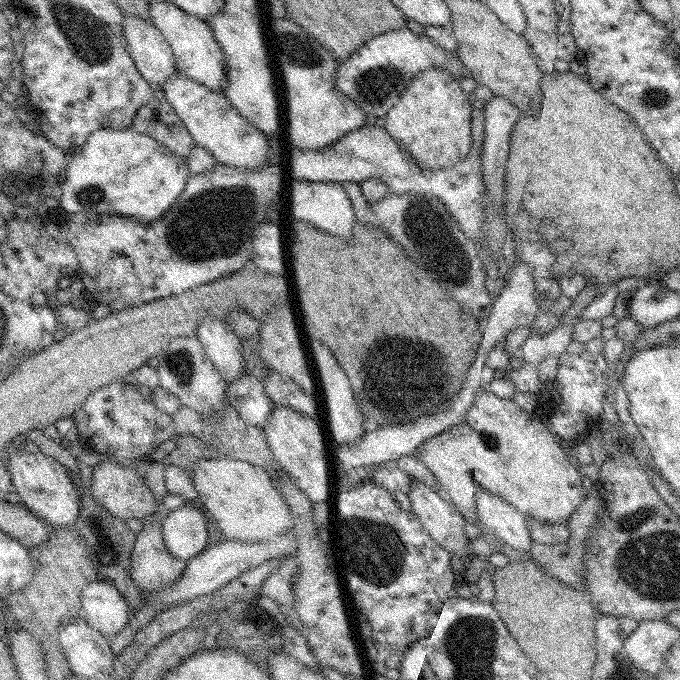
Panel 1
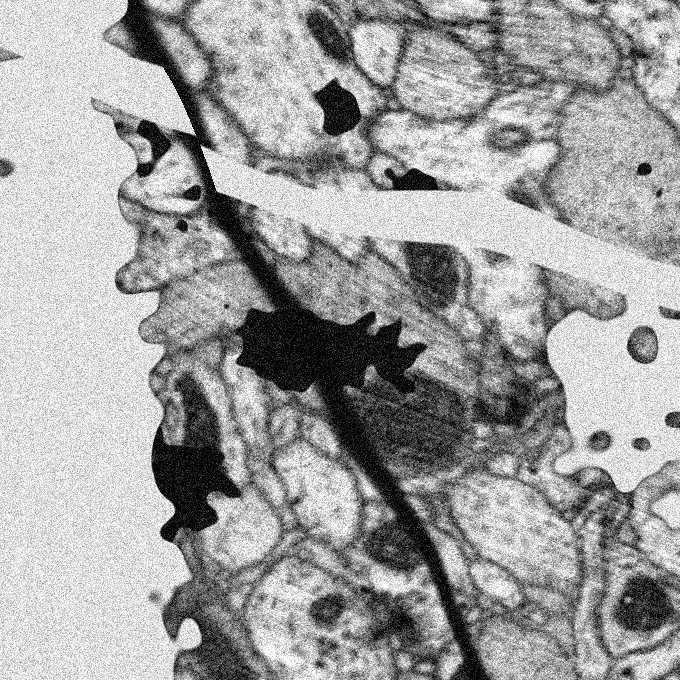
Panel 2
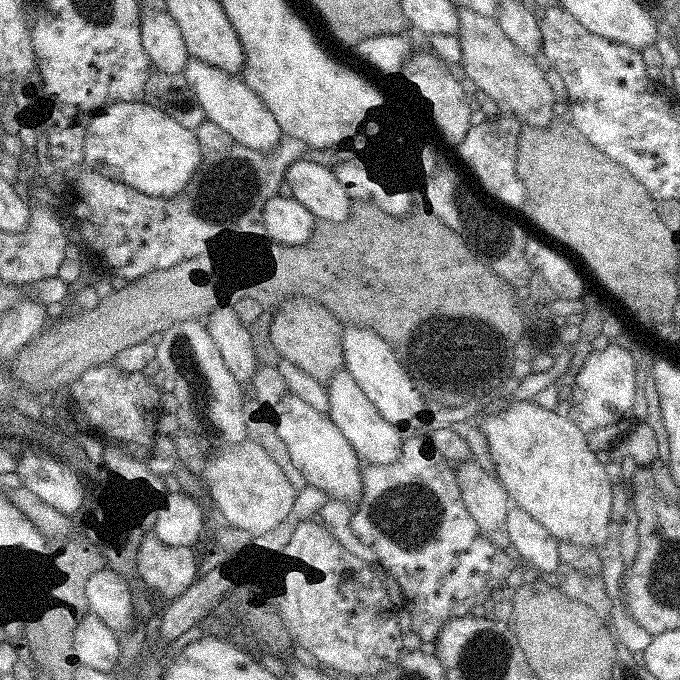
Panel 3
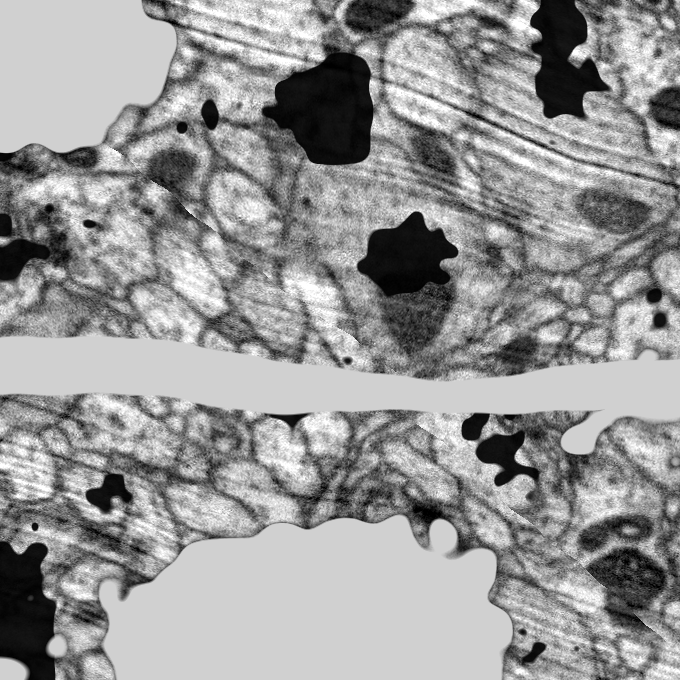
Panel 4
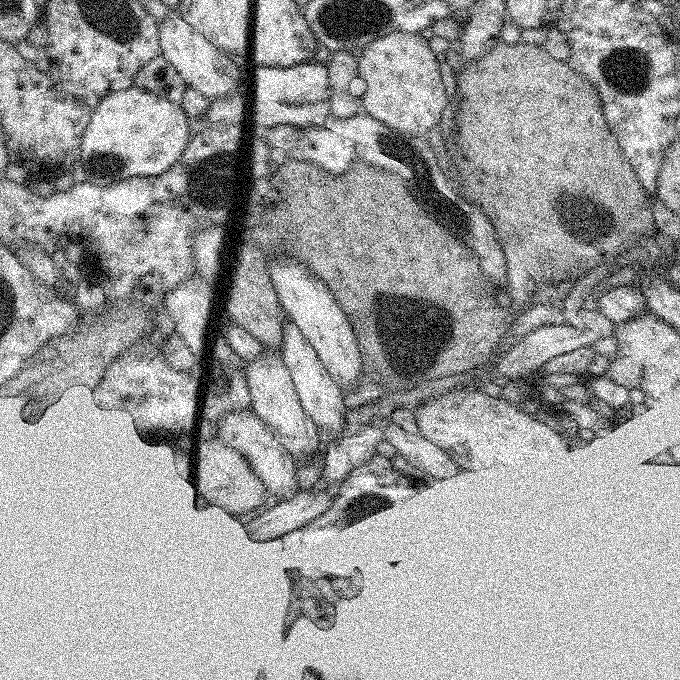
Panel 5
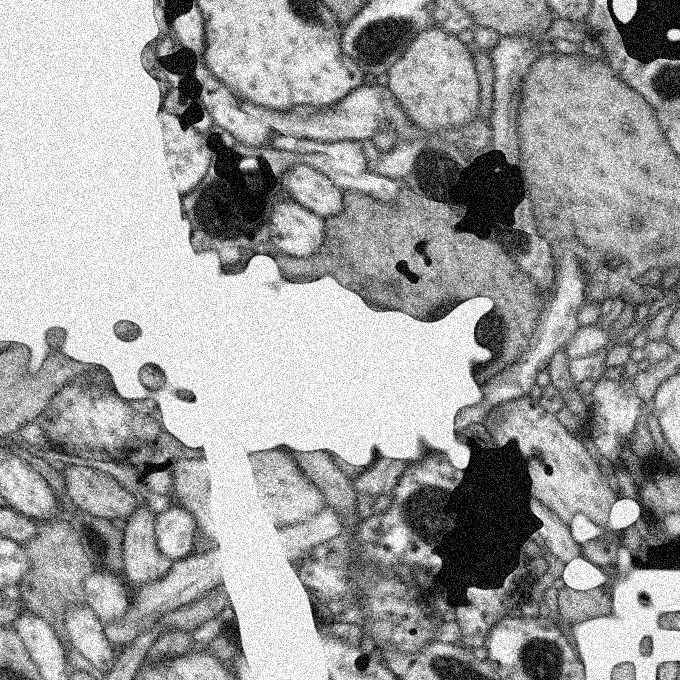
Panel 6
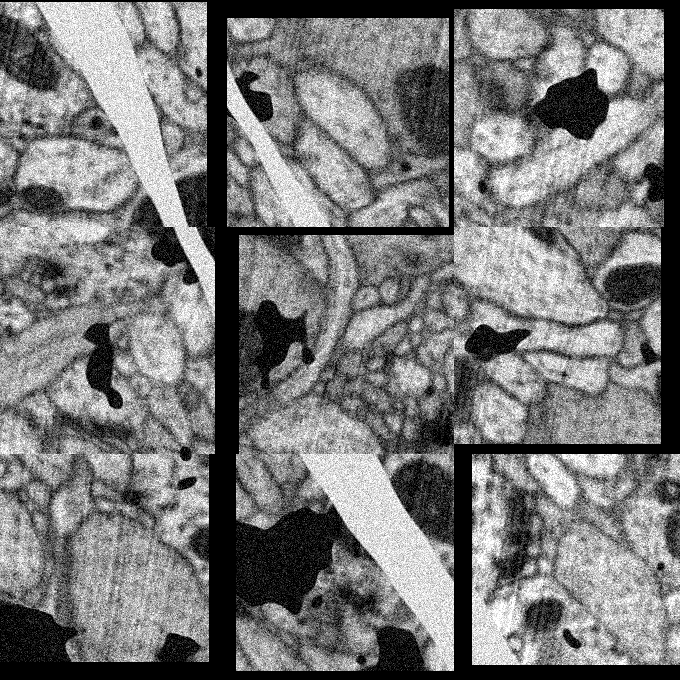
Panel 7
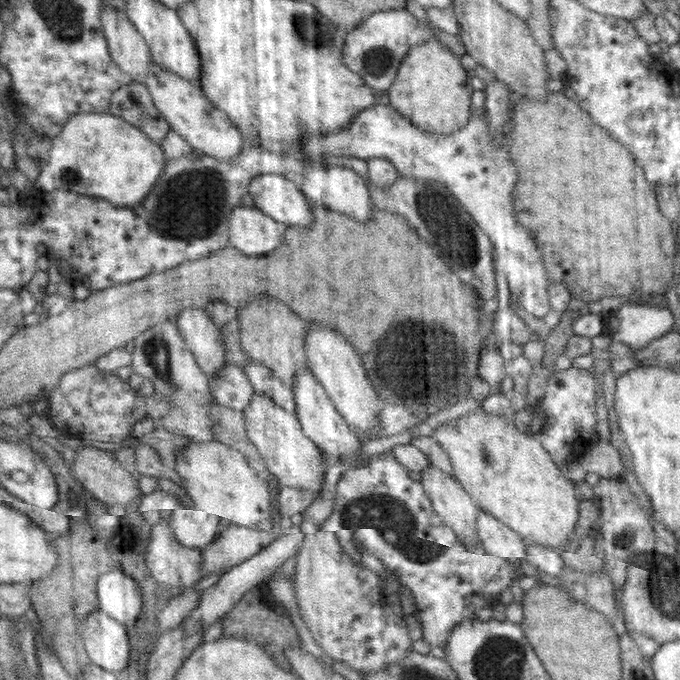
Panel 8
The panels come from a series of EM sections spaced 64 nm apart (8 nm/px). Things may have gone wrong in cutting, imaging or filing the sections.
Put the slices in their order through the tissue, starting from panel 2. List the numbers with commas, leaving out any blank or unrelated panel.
2, 3, 8, 1, 6, 7, 5, 4

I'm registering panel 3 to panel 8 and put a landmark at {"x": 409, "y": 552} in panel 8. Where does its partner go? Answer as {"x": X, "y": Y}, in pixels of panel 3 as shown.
{"x": 398, "y": 544}

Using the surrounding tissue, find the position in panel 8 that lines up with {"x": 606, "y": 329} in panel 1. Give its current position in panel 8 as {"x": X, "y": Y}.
{"x": 592, "y": 346}

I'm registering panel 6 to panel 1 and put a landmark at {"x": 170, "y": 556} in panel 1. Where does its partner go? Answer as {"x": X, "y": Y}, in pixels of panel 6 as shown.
{"x": 159, "y": 561}

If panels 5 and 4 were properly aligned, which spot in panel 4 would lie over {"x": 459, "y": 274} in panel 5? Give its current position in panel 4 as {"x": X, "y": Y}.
{"x": 459, "y": 241}

